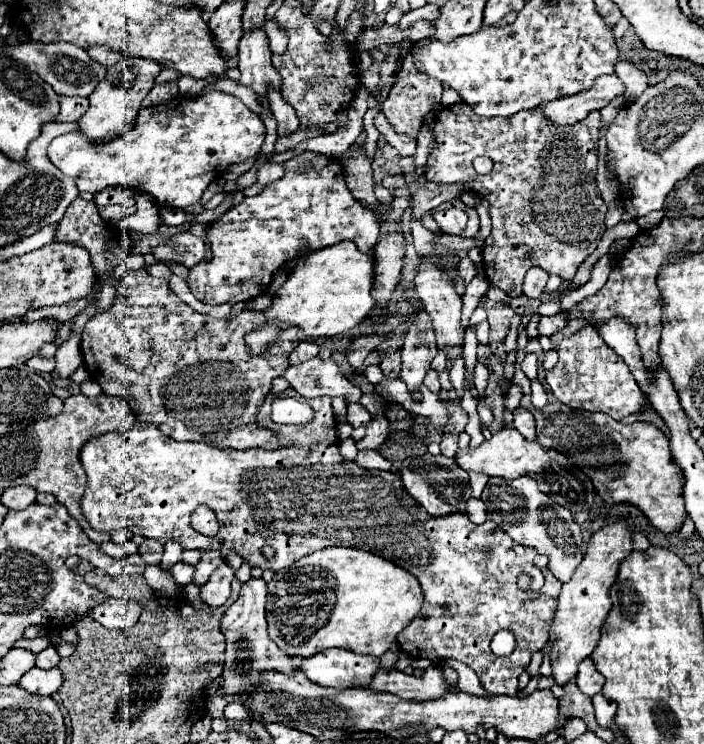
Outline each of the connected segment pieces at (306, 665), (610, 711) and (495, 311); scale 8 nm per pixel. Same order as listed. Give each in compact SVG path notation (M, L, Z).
M327 649L309 659L303 659L299 671L303 671L307 679L317 685L347 689L367 687L377 667L379 659L375 657L349 653L345 649Z
M601 693L593 697L593 707L595 707L595 717L599 721L599 725L603 727L611 727L613 723L613 717L615 717L615 711L617 711L617 703L603 697Z
M487 297L481 299L487 315L489 315L489 325L491 325L491 335L489 335L489 345L493 345L493 355L497 355L501 361L505 357L505 349L497 347L499 343L505 341L507 333L509 333L509 327L511 327L511 319L513 319L513 309L505 303L495 303Z

